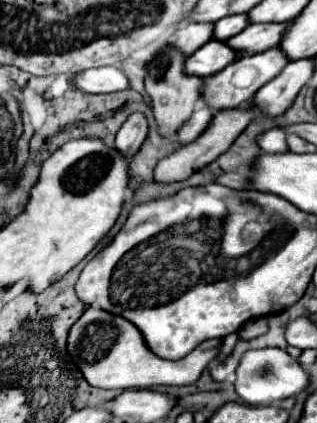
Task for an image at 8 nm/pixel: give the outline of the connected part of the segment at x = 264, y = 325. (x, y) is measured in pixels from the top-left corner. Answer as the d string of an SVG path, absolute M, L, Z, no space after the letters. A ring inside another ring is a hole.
M266 317L252 319L246 322L238 331L240 339L251 340L260 335L263 335L268 330L268 323Z

